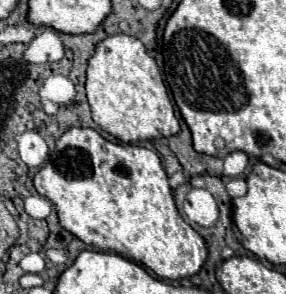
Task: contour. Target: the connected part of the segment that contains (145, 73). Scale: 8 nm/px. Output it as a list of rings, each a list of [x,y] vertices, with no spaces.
[[[128,34],[108,36],[96,44],[86,70],[86,96],[92,120],[114,138],[126,144],[142,140],[168,138],[180,132],[166,86],[154,58],[148,56],[144,44]]]

